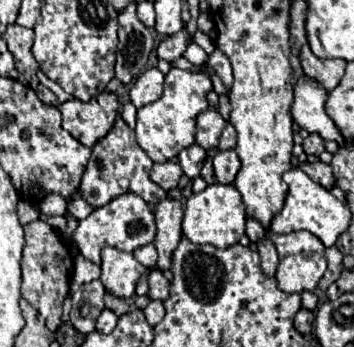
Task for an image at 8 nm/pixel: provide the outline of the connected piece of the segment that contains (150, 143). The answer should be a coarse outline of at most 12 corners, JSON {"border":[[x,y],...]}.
{"border":[[171,68],[137,110],[137,142],[167,162],[195,142],[205,72]]}

